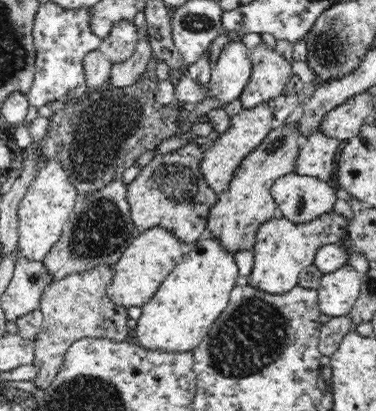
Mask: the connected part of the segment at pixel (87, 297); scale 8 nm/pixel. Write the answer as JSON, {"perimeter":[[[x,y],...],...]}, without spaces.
{"perimeter":[[[98,265],[83,273],[71,274],[58,282],[51,282],[42,295],[39,308],[43,314],[41,330],[34,339],[35,352],[32,365],[36,366],[34,387],[44,390],[60,370],[66,351],[73,342],[83,338],[107,338],[122,342],[130,339],[132,329],[128,327],[126,308],[118,306],[107,295],[112,282],[113,268]]]}

